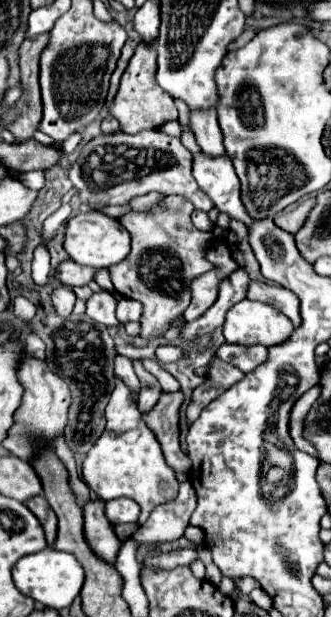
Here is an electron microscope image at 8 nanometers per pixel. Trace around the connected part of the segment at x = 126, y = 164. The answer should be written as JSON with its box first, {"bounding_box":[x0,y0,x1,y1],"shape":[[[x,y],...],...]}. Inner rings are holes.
{"bounding_box":[69,130,213,212],"shape":[[[143,130],[139,134],[101,134],[87,142],[81,150],[81,156],[69,170],[69,180],[79,190],[81,202],[91,208],[103,208],[109,204],[127,204],[133,196],[147,192],[159,192],[163,196],[181,194],[195,204],[197,210],[209,212],[213,208],[209,196],[195,184],[191,176],[193,156],[181,144],[179,138],[163,136],[159,130]],[[93,160],[93,162],[87,162]]]}

